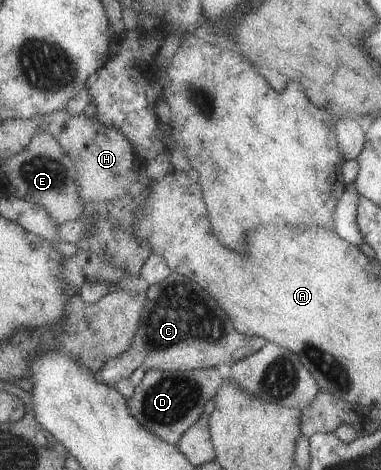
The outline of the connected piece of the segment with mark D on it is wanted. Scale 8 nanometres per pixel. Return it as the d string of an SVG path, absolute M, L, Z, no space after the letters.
M215 367L163 372L147 369L126 404L140 426L161 441L176 446L183 432L204 414L205 403L215 396L221 382Z

